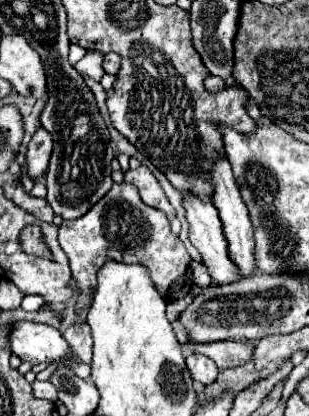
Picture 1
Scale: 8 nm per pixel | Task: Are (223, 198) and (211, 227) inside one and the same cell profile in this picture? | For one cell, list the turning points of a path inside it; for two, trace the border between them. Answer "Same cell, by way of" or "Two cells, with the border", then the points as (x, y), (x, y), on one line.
Two cells, with the border (212, 201), (223, 223), (224, 235), (228, 242), (228, 253), (231, 260), (236, 264), (236, 268), (239, 268), (239, 274), (242, 277)

